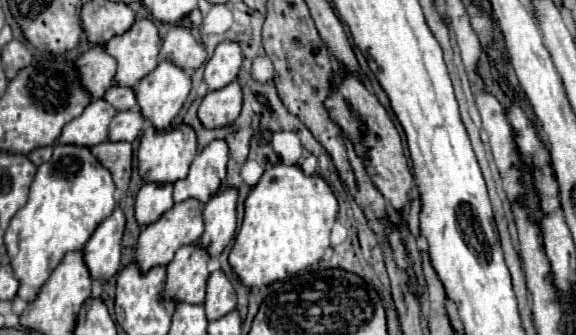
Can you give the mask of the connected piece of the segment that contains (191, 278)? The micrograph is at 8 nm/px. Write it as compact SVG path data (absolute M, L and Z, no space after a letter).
M186 245L180 247L174 255L174 259L168 263L166 271L166 287L164 287L164 299L172 299L174 303L204 303L206 293L206 279L210 275L208 271L208 253L198 245Z

